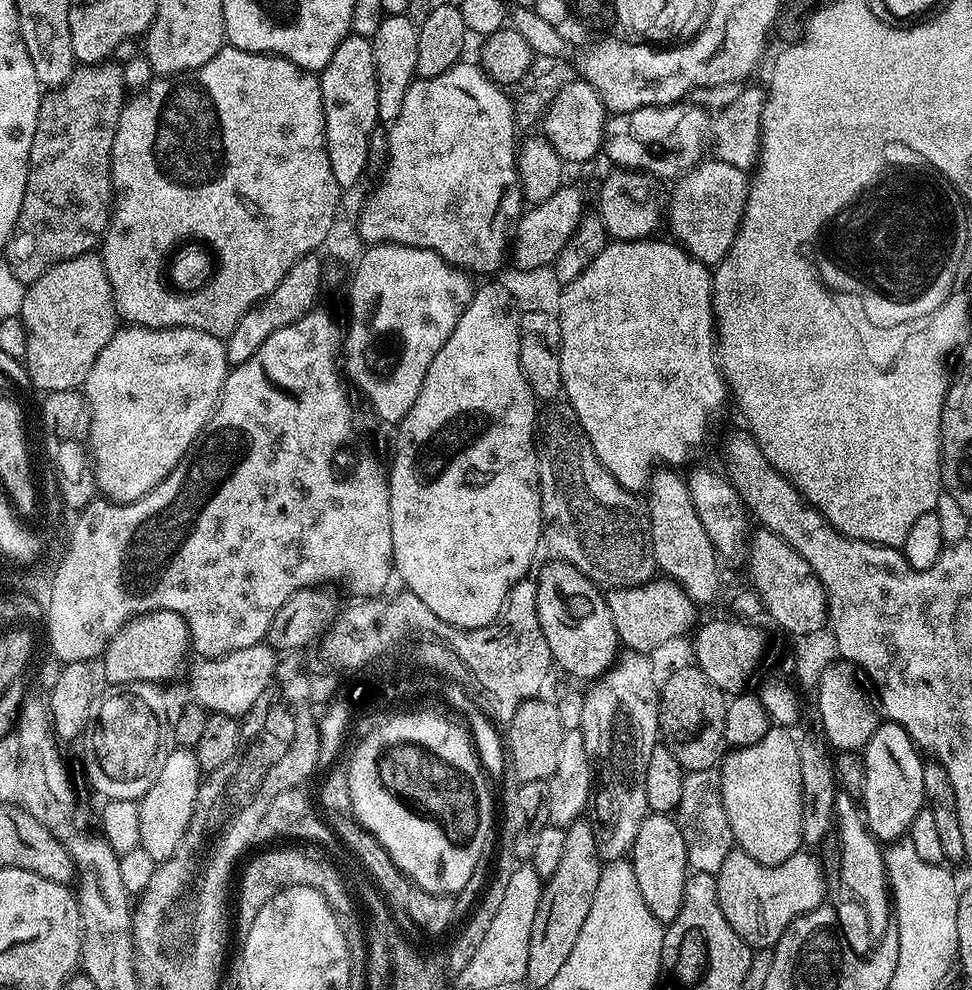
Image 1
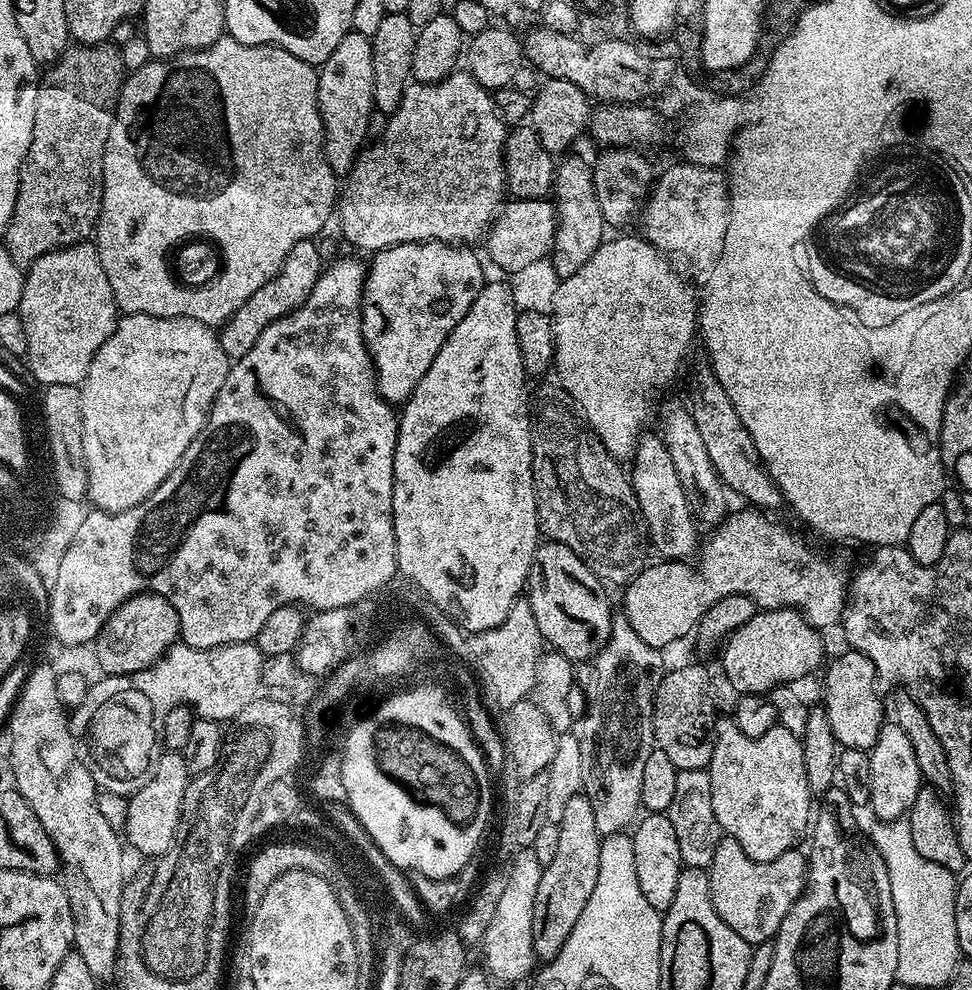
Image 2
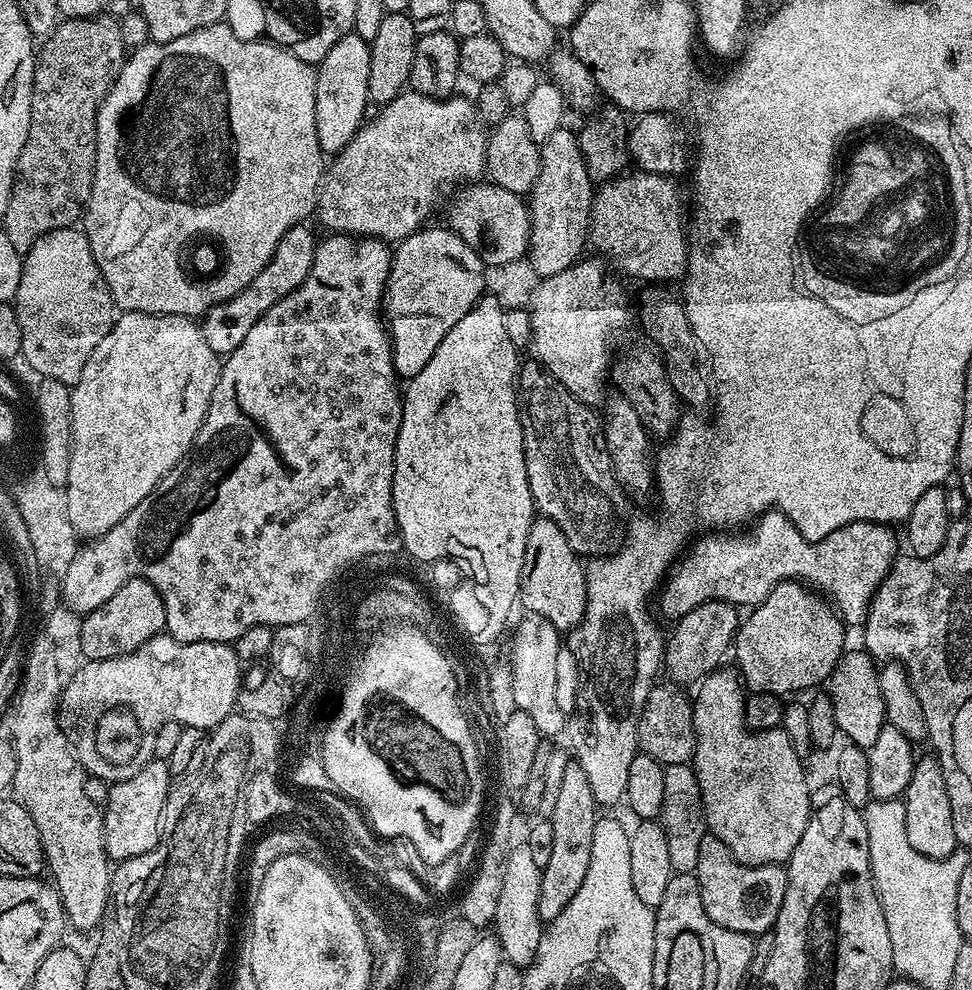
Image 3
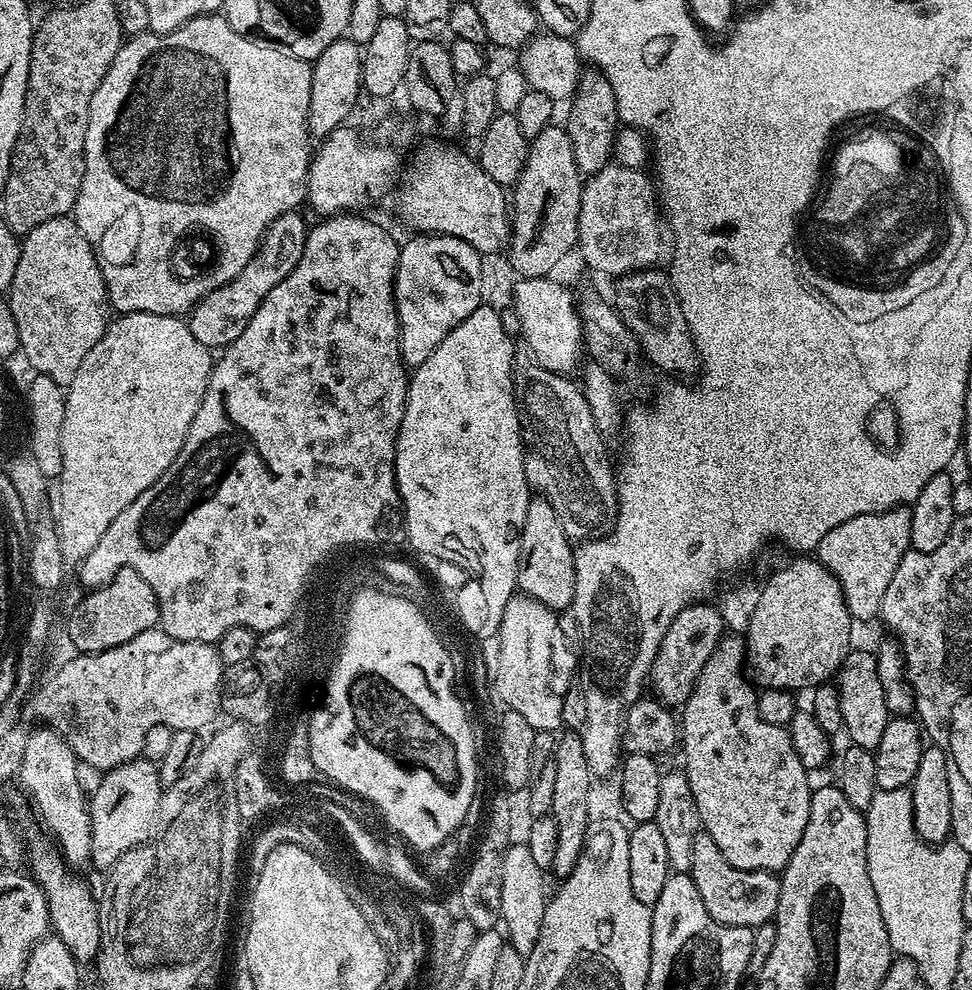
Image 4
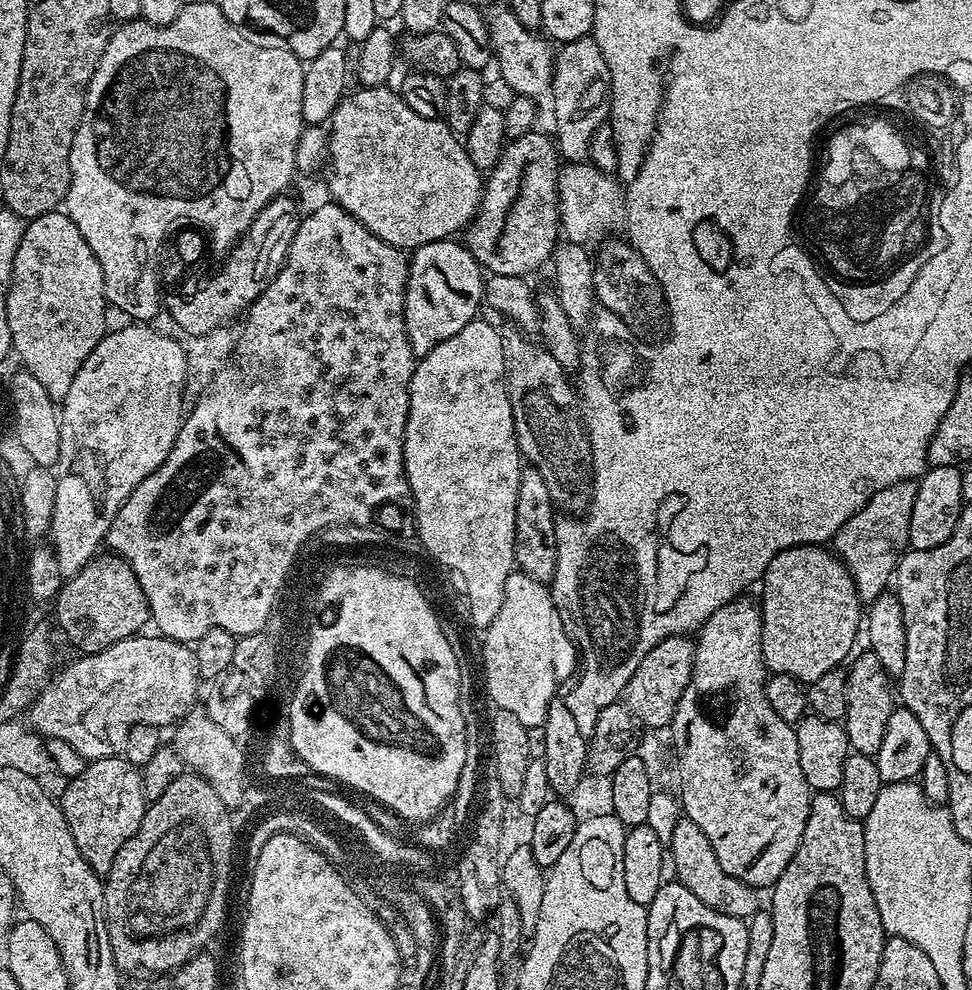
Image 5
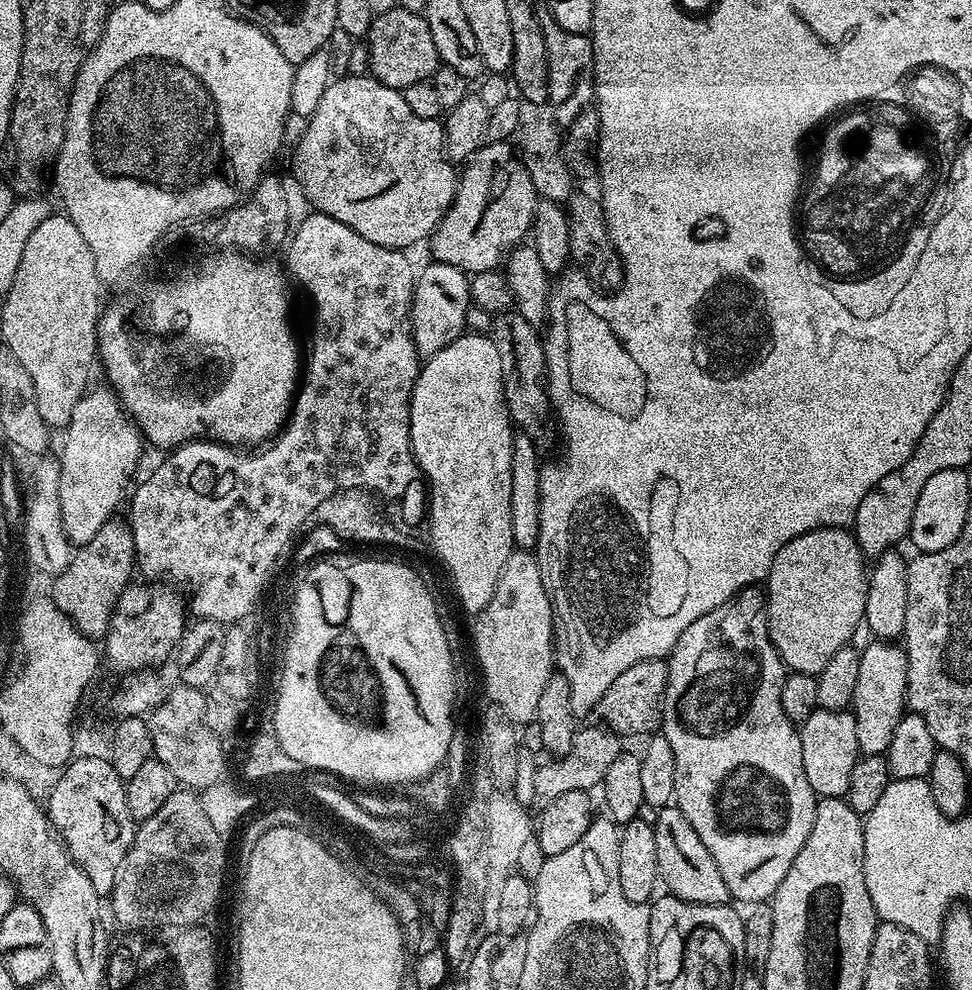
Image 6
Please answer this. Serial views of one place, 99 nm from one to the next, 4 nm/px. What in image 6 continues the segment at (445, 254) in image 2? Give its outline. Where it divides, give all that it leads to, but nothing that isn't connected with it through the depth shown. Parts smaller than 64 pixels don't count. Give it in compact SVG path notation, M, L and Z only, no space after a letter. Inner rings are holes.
M429 263L424 273L417 275L412 289L412 337L416 354L427 358L446 350L450 342L465 335L467 312L472 304L472 285L469 277L449 264Z

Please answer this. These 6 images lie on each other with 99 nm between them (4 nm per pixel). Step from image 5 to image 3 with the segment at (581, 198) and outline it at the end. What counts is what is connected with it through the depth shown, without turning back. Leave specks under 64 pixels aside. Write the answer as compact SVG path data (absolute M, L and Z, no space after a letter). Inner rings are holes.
M633 171L633 176L621 174L615 180L601 183L592 198L590 236L608 256L613 256L621 268L640 280L648 282L679 281L688 271L689 233L684 233L684 204L680 201L677 181L671 176Z

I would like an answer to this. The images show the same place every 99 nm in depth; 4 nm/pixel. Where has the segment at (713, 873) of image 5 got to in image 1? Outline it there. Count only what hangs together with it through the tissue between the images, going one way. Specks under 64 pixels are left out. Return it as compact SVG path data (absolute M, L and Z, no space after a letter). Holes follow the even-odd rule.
M733 850L717 870L716 889L722 914L726 914L726 922L734 926L734 934L741 936L749 948L772 948L792 920L825 903L824 868L819 858L807 851L795 852L786 862L766 866L754 862L745 852Z

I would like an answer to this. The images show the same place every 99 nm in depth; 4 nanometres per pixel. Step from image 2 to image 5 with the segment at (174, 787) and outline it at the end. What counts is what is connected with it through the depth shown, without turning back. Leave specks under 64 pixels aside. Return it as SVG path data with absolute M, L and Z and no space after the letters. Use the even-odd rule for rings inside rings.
M123 755L85 763L82 774L73 776L67 781L58 803L74 834L74 842L78 842L78 850L82 850L82 858L86 858L86 862L94 869L97 876L107 877L110 866L114 866L118 850L122 850L124 843L136 833L144 817L146 797L141 769L124 759Z

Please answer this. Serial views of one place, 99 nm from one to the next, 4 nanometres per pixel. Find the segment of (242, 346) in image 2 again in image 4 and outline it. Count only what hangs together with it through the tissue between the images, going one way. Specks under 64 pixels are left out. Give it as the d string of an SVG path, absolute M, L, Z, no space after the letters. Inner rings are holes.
M294 211L274 218L262 238L260 249L256 251L255 258L249 262L246 270L242 270L242 274L238 274L238 278L234 278L226 286L206 294L206 298L193 306L186 323L190 334L194 334L194 338L198 338L202 346L209 350L223 350L232 344L234 338L238 338L238 334L246 330L246 322L254 318L254 310L262 306L262 298L266 298L266 294L270 294L270 290L274 290L274 286L278 286L278 282L282 282L282 278L286 278L286 274L294 270L294 266L298 266L309 230L309 225L304 224L300 215L299 211Z

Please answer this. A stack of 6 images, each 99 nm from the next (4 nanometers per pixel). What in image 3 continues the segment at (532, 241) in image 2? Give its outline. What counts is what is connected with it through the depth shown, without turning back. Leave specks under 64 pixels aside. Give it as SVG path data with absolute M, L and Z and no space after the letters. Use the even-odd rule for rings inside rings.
M476 182L464 191L464 212L453 214L452 231L480 255L486 266L525 259L532 239L532 218L525 197L518 192L502 190L502 186L491 182Z

